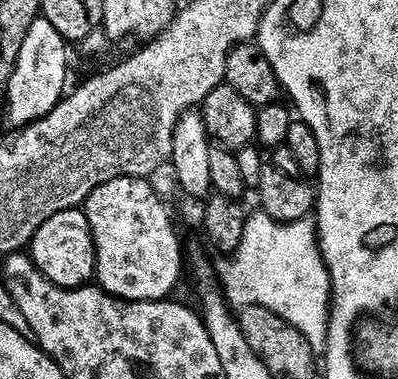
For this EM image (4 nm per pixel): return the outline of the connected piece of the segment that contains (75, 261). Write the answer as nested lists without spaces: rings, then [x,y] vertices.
[[[69,208],[66,212],[55,214],[34,234],[32,267],[43,273],[49,283],[58,288],[83,288],[94,279],[97,270],[97,254],[93,246],[93,232],[84,211]]]

